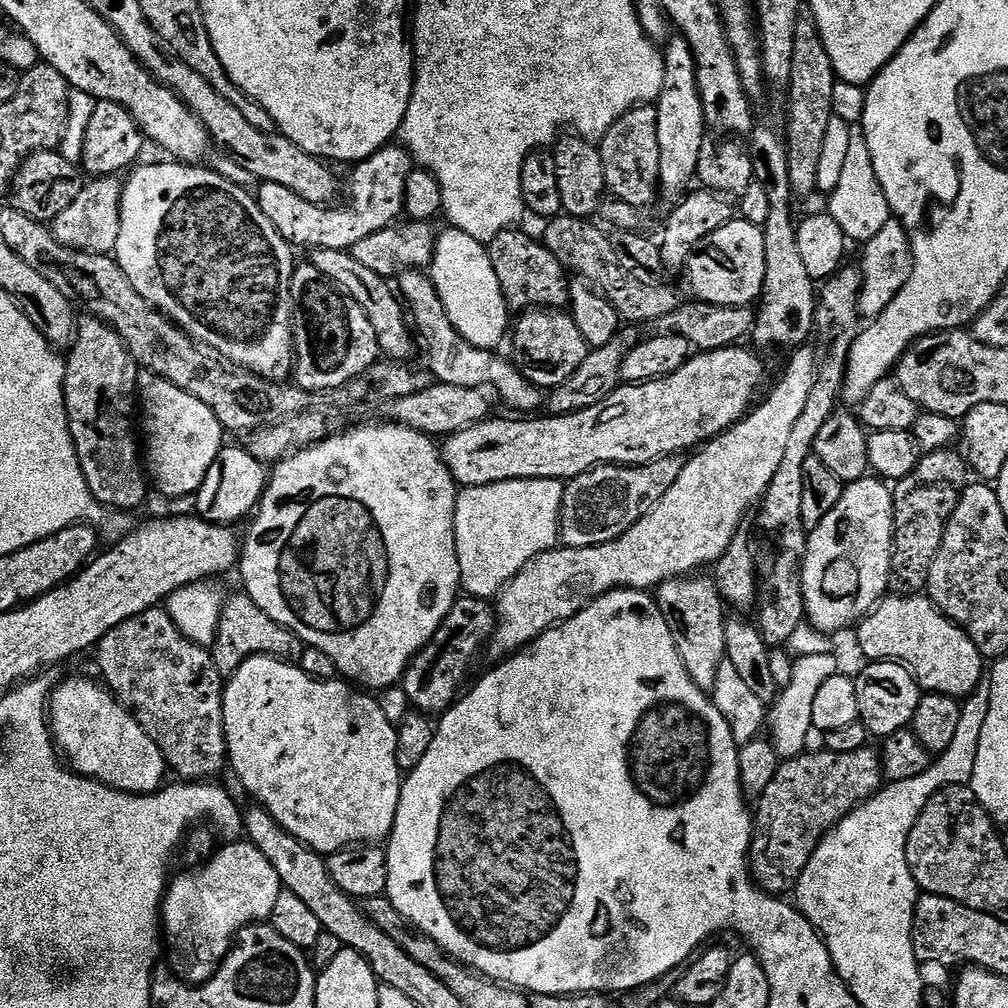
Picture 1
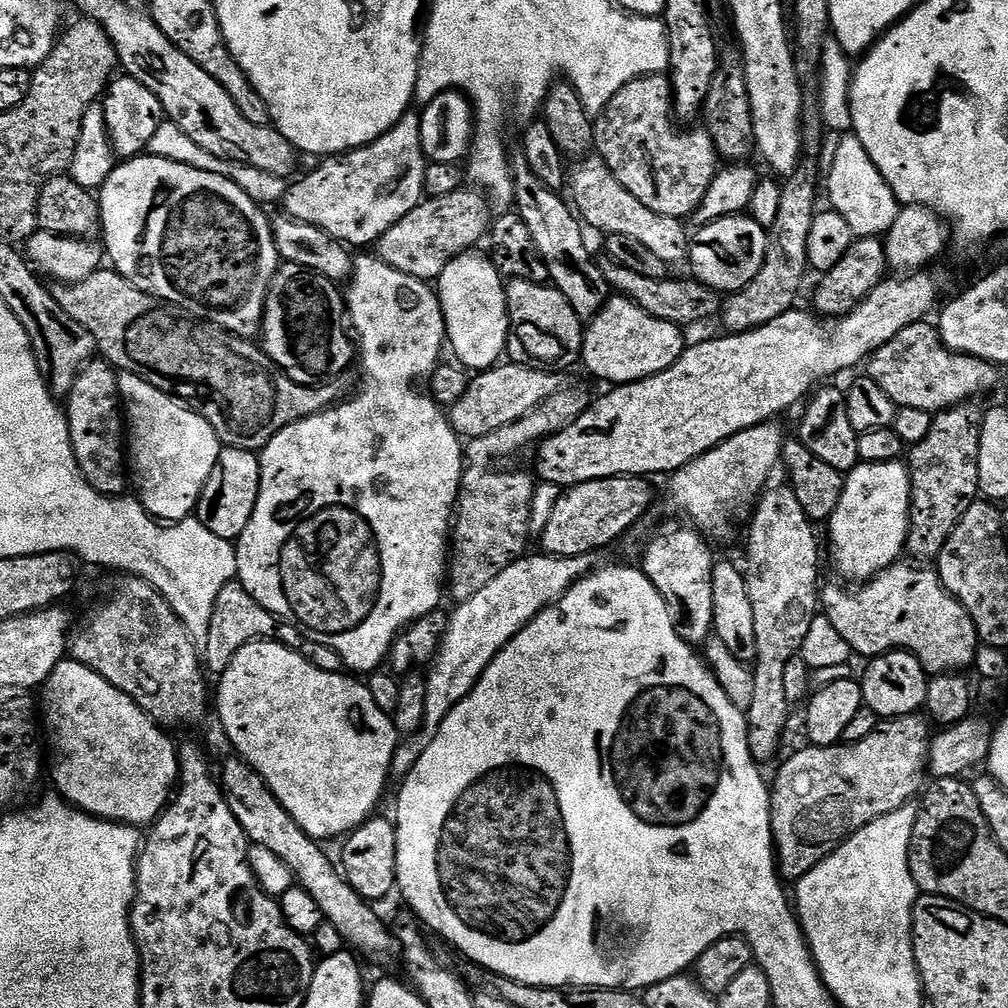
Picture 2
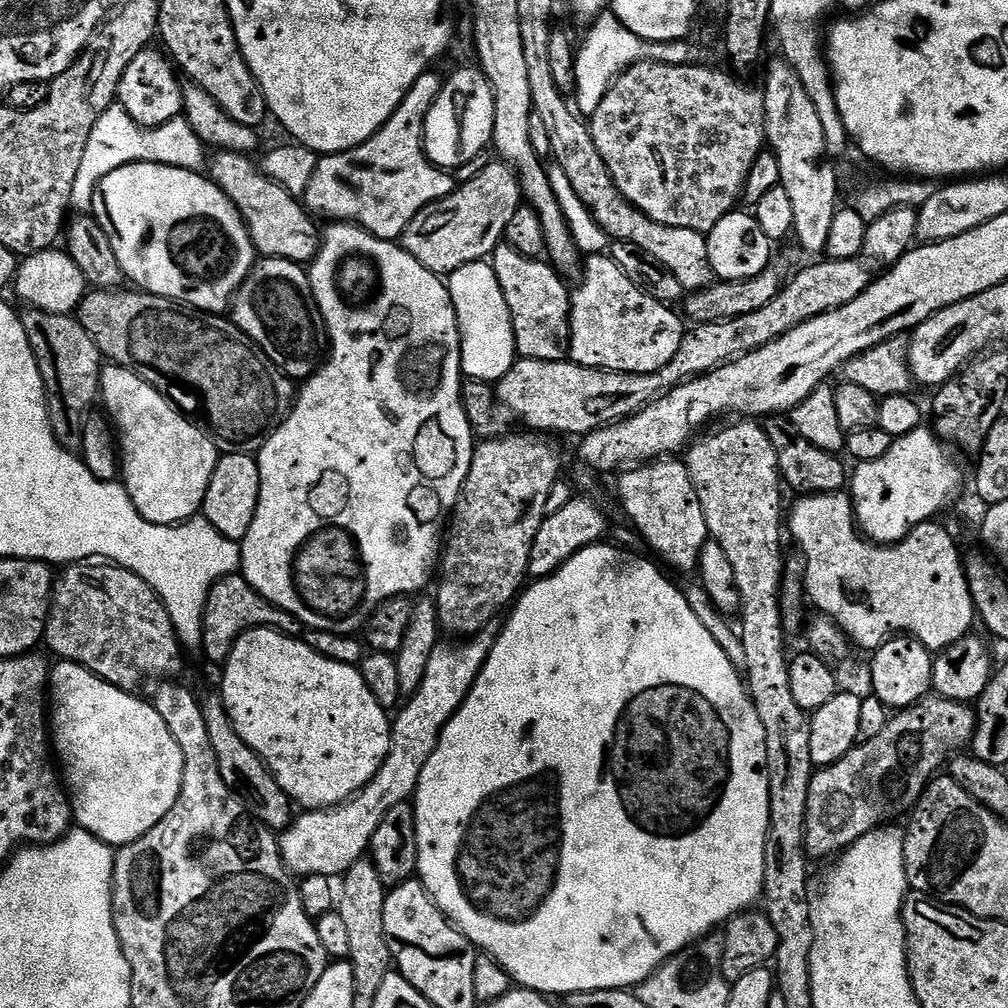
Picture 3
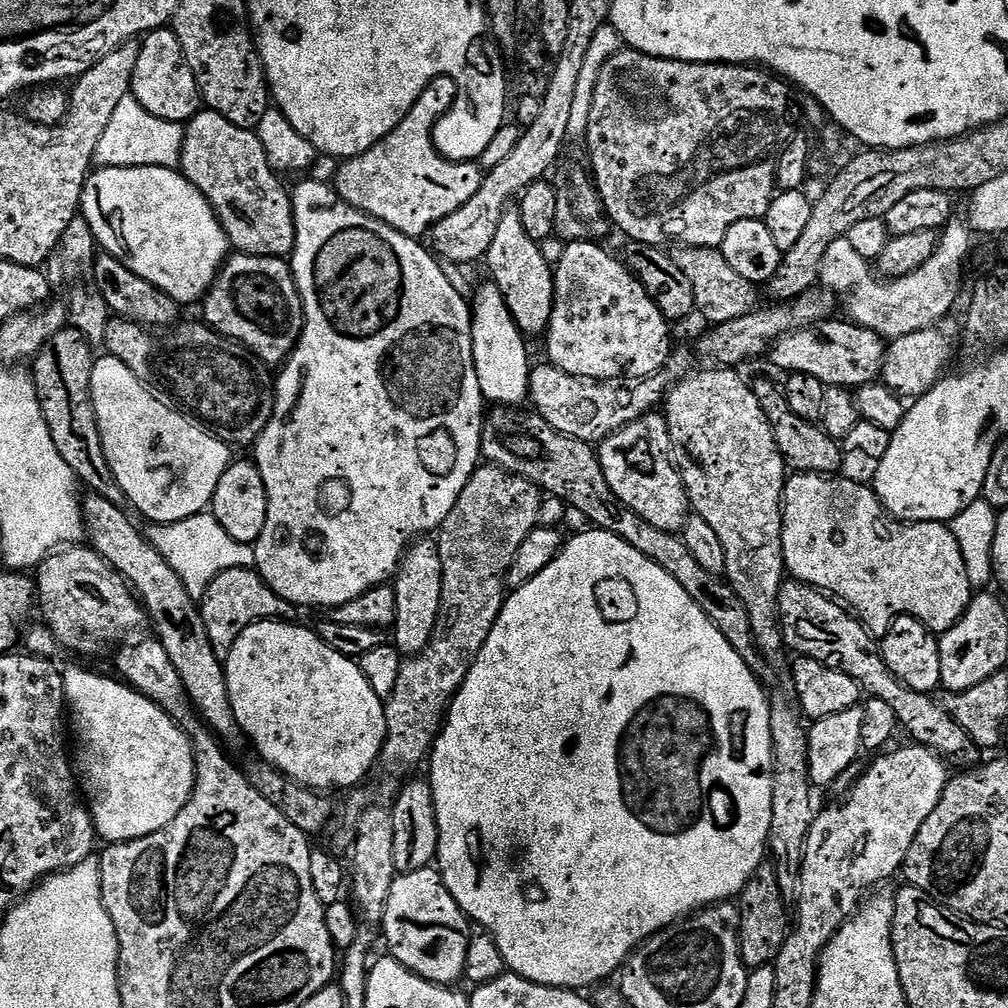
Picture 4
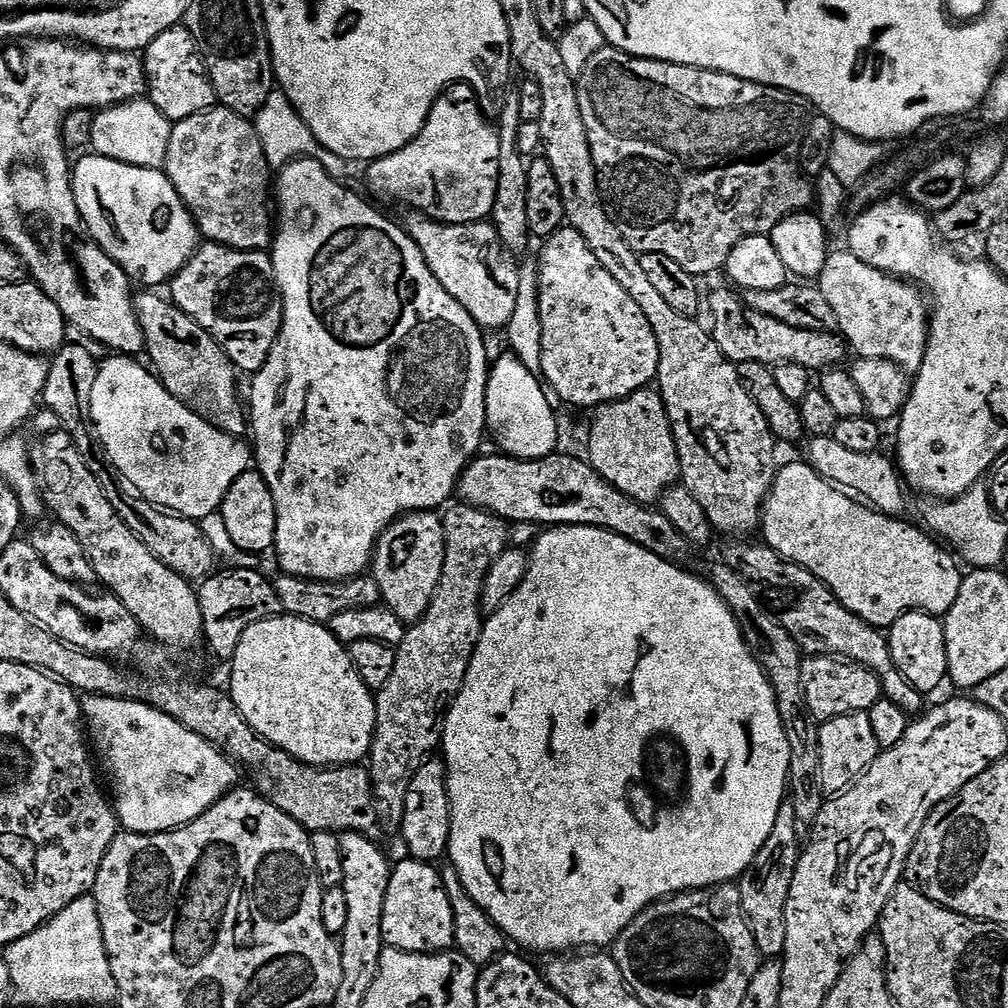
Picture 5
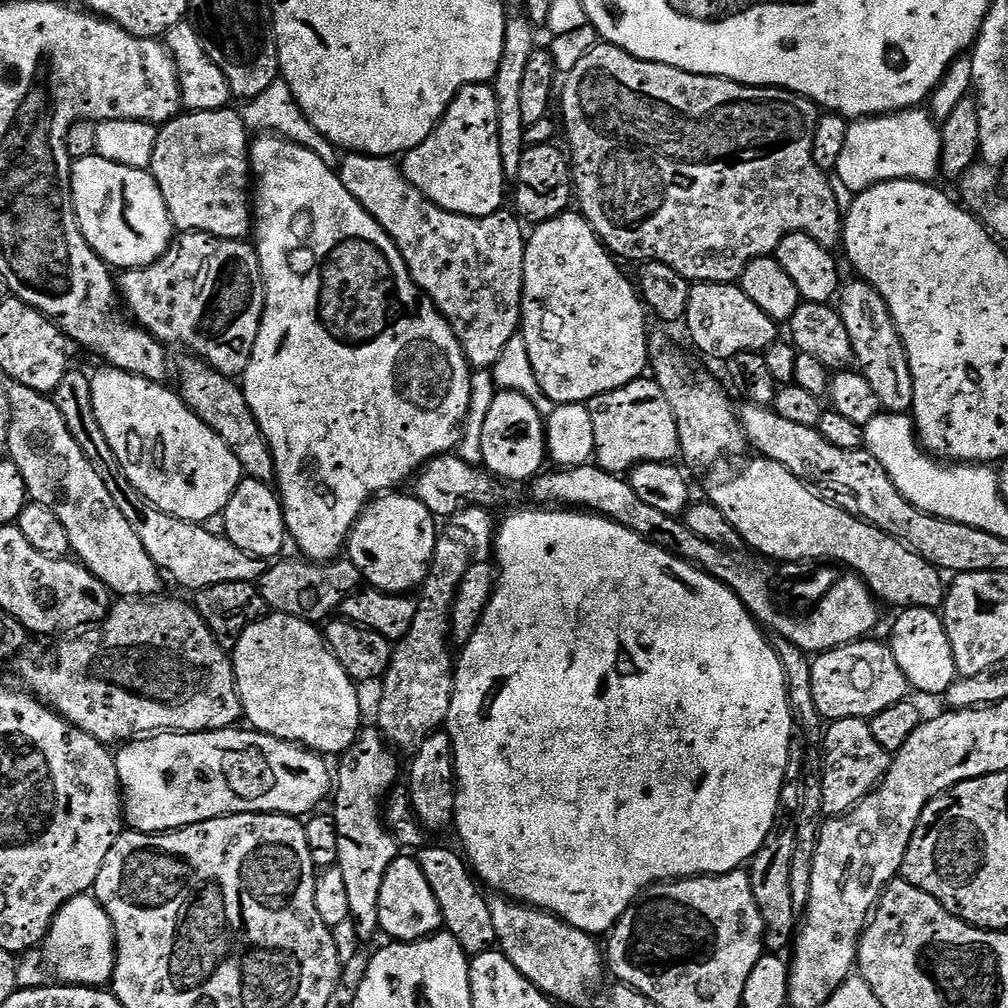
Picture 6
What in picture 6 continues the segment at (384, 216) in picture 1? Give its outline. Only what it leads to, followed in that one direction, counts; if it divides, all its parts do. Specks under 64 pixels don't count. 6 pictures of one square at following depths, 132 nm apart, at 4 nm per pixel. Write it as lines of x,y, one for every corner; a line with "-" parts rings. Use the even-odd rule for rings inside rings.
467,84
462,90
458,90
458,94
446,110
444,119
430,134
430,138
426,138
426,142
414,146
409,152
403,153
402,167
404,177
442,210
459,216
492,216
495,212
501,211
505,207
506,179
499,149
498,98
495,97
493,85

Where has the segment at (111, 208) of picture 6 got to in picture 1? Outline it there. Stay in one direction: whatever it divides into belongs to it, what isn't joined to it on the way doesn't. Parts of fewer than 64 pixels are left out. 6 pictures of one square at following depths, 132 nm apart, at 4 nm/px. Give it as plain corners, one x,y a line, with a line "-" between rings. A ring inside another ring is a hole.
188,162
168,163
172,164
141,163
124,180
124,193
120,207
120,233
114,249
116,263
124,271
126,278
130,278
130,286
134,286
134,290
138,290
138,294
142,294
142,298
146,298
148,304
153,304
172,323
187,332
197,344
205,344
218,350
218,354
231,364
245,368
248,372
263,377
264,380
287,381
294,368
294,345
292,342
293,245
284,240
282,234
278,234
274,222
270,222
270,218
266,218
266,214
262,214
259,199
249,189
239,188
237,184
230,182
224,176
219,176
208,166
193,166

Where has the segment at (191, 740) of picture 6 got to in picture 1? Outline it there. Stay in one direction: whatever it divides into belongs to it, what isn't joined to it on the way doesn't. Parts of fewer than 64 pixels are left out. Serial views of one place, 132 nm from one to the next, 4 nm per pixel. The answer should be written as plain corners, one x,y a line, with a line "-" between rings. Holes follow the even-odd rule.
64,680
52,689
52,738
67,767
119,792
157,791
165,783
163,754
115,695
107,687
97,684
92,680

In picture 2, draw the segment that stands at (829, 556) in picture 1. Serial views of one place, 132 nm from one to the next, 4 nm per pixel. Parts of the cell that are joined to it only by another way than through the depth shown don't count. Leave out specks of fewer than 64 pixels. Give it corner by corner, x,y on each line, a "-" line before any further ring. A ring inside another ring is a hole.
900,460
877,464
861,462
847,473
842,499
838,501
838,510
834,510
832,519
826,524
828,540
832,543
832,564
836,567
837,574
841,576
839,577
841,581
867,582
901,559
908,543
908,511
911,505
912,473
907,463

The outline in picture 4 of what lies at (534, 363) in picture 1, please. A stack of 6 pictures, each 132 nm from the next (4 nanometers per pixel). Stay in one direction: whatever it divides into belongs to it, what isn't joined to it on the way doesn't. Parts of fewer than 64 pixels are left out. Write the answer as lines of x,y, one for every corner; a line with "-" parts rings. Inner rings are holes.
510,206
502,214
502,222
498,222
498,231
494,234
494,242
490,242
490,250
486,257
486,265
491,283
502,290
506,306
525,337
543,337
548,331
550,314
554,306
553,265
542,258
542,247
522,227
519,207

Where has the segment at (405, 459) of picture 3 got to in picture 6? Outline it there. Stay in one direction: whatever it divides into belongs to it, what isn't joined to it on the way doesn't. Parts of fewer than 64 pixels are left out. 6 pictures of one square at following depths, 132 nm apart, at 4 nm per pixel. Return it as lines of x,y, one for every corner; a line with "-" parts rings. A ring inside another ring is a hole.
260,134
251,141
250,144
250,168
253,173
260,175
260,181
255,181
254,184
254,247
256,256
260,260
260,269
264,275
264,313
262,314
262,322
258,330
258,342
254,346
254,354
250,358
250,366
244,372
242,377
242,387
246,394
246,402
250,406
250,410
254,414
254,418
258,418
258,426
262,426
262,432
266,438
268,445
272,450
272,456
275,458
277,468
277,483
278,495
281,504
284,505
284,521
288,527
288,534
291,543
297,544
301,548
303,555
309,560
323,562
326,560
337,559
345,551
348,543
348,537
352,535
352,529
356,527
356,521
364,515
365,508
368,507
370,501
377,494
387,494
393,490
399,489
400,484
404,484
413,479
419,473
420,469
425,464
431,462
436,456
447,456
453,450
459,449
460,440
463,438
464,426
467,422
468,411
470,410
471,400
471,378
473,367
468,362
468,358
464,353
464,345
461,344
455,328
450,321
444,317
436,308
436,303
425,296
424,291
420,289
414,282
414,278
410,274
410,270
406,266
406,262
402,258
402,254
398,250
398,246
390,238
390,234
386,234
386,230
382,230
382,226
378,226
378,222
374,222
374,218
361,206
358,198
354,198
354,194
350,194
350,190
346,190
346,186
341,182
337,169
326,166
326,162
322,162
322,158
318,158
318,154
314,154
310,150
306,150
302,146
298,146
289,140
282,140
278,136
271,134

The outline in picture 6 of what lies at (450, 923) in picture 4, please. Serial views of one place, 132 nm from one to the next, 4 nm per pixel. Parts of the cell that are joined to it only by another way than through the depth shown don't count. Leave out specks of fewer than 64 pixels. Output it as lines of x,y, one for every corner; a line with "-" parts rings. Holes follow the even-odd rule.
408,854
396,857
390,866
386,878
382,878
382,894
378,894
378,922
380,932
388,935
396,942
424,940
441,931
440,903
434,898
434,890
430,890
430,882
426,882
426,874
422,874
419,859
412,860

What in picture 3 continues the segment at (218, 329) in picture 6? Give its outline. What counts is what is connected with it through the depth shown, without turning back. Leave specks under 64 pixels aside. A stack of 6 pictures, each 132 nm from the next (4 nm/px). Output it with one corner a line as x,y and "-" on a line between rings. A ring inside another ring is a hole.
261,259
233,296
230,319
293,381
307,380
325,359
324,319
312,296
307,271
294,262

